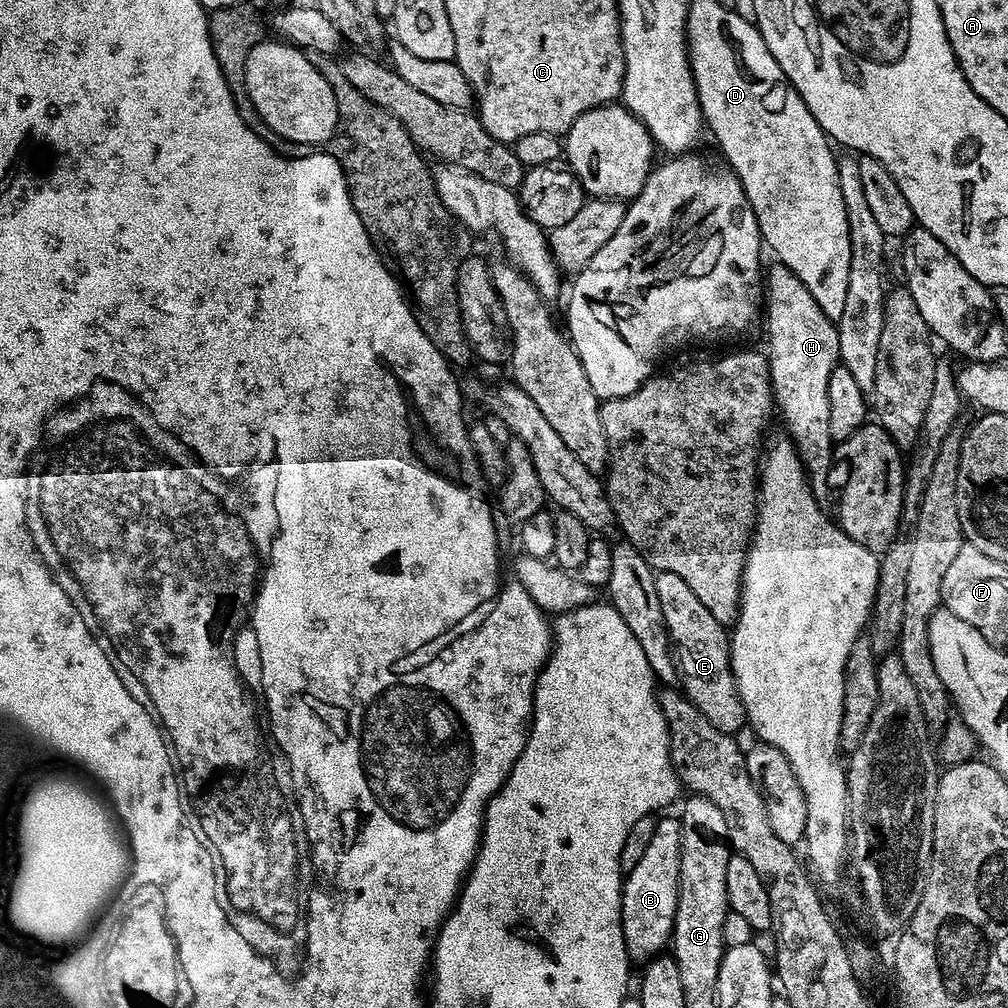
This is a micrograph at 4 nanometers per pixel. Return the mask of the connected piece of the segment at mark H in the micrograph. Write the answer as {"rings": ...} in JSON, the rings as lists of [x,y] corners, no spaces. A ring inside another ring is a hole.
{"rings":[[[779,262],[773,263],[773,268],[766,272],[766,284],[768,280],[768,348],[766,347],[766,355],[768,357],[768,374],[772,378],[772,395],[774,397],[775,407],[778,409],[778,416],[784,419],[784,424],[788,427],[788,432],[792,435],[790,440],[791,447],[796,449],[800,456],[801,462],[804,464],[804,470],[808,478],[809,484],[812,486],[813,496],[820,498],[828,488],[828,471],[832,468],[832,452],[834,456],[834,441],[830,434],[830,398],[828,397],[828,387],[830,386],[830,374],[838,366],[839,346],[837,325],[830,318],[826,318],[826,314],[822,314],[822,306],[818,306],[818,302],[814,302],[814,294],[810,294],[810,290],[806,290],[806,286],[802,286],[802,282],[794,275],[785,264]]]}

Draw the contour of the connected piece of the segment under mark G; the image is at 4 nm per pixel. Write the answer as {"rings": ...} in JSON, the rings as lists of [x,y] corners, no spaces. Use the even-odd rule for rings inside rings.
{"rings":[[[692,794],[687,798],[689,800],[684,804],[680,830],[680,897],[672,927],[670,952],[678,962],[686,1000],[708,1004],[708,1000],[716,1000],[716,987],[712,980],[718,980],[718,970],[726,947],[724,919],[730,916],[726,898],[726,862],[730,848],[721,833],[712,829],[724,827],[718,806],[704,796]]]}

